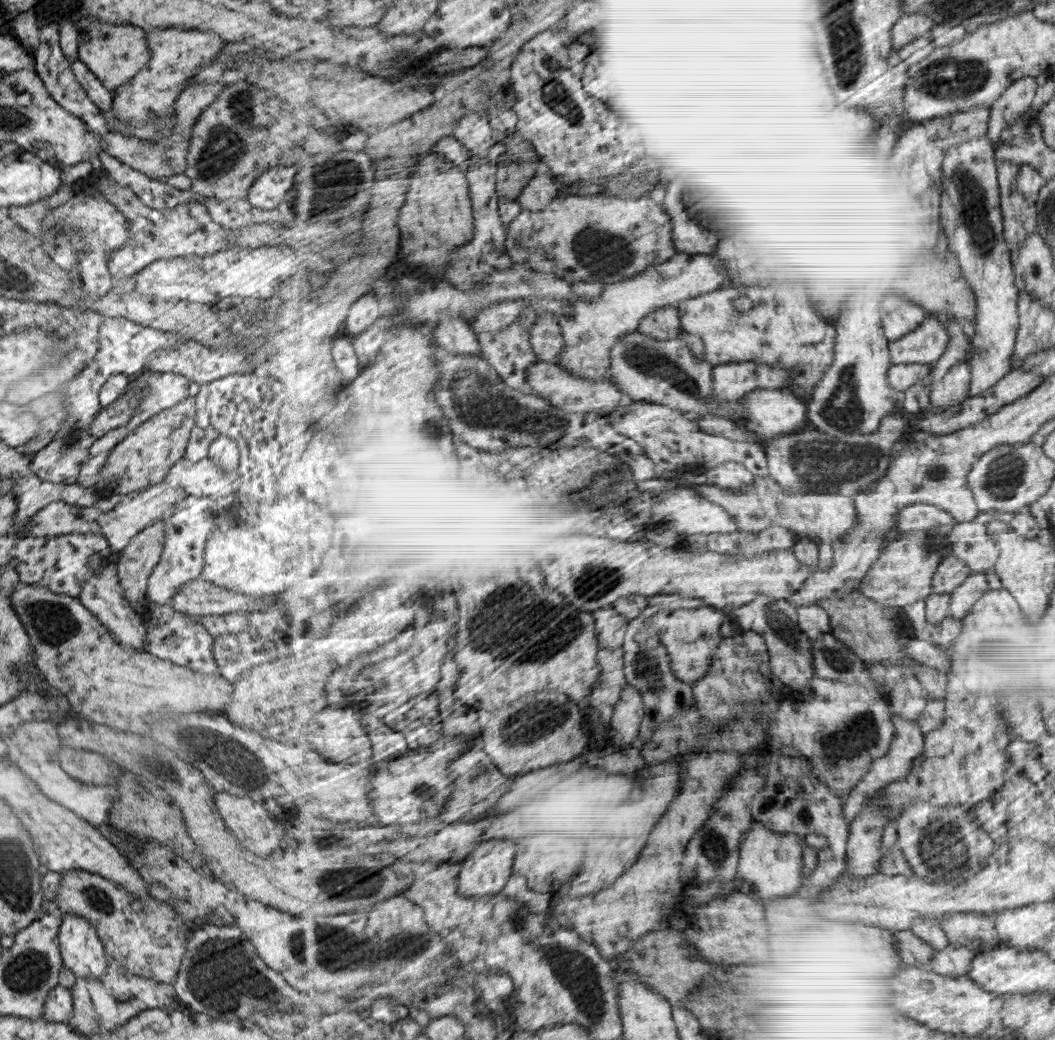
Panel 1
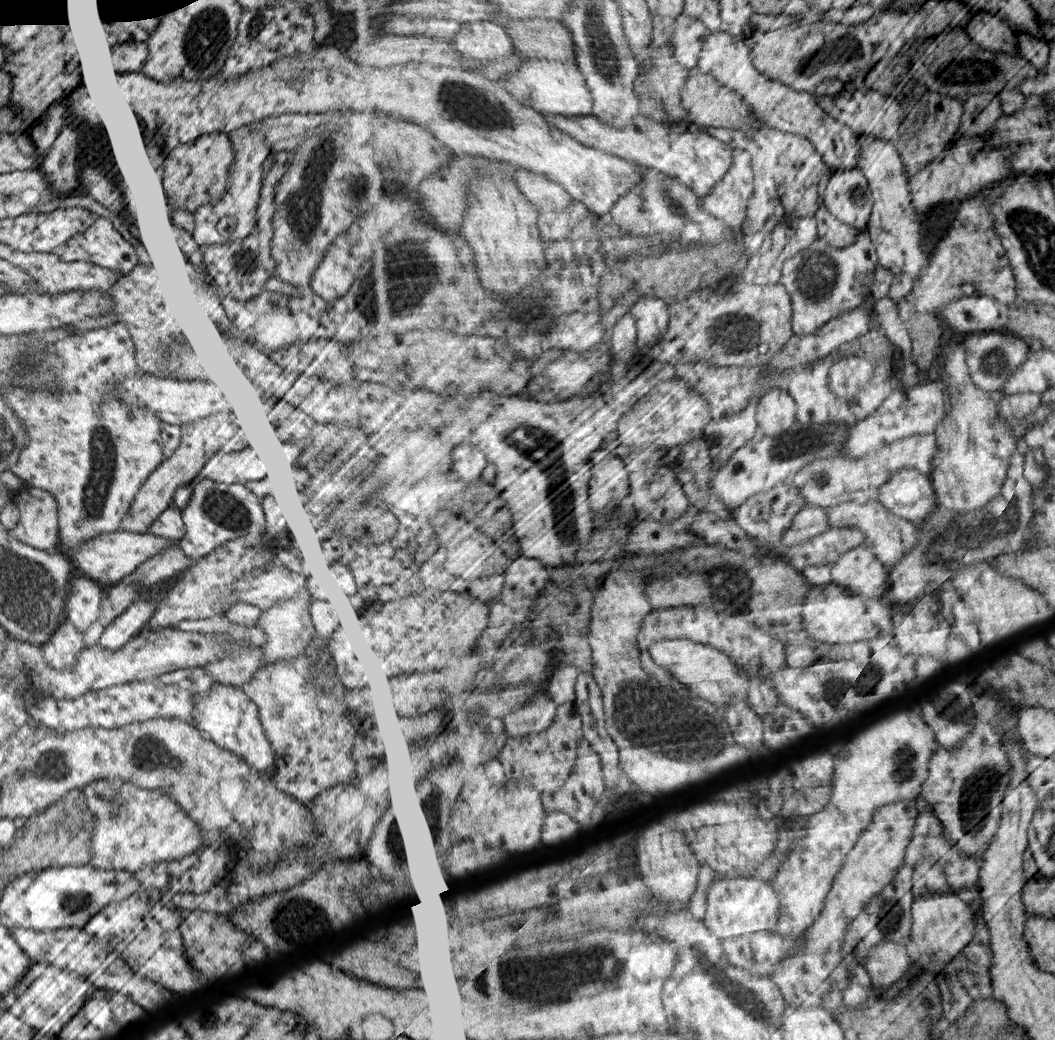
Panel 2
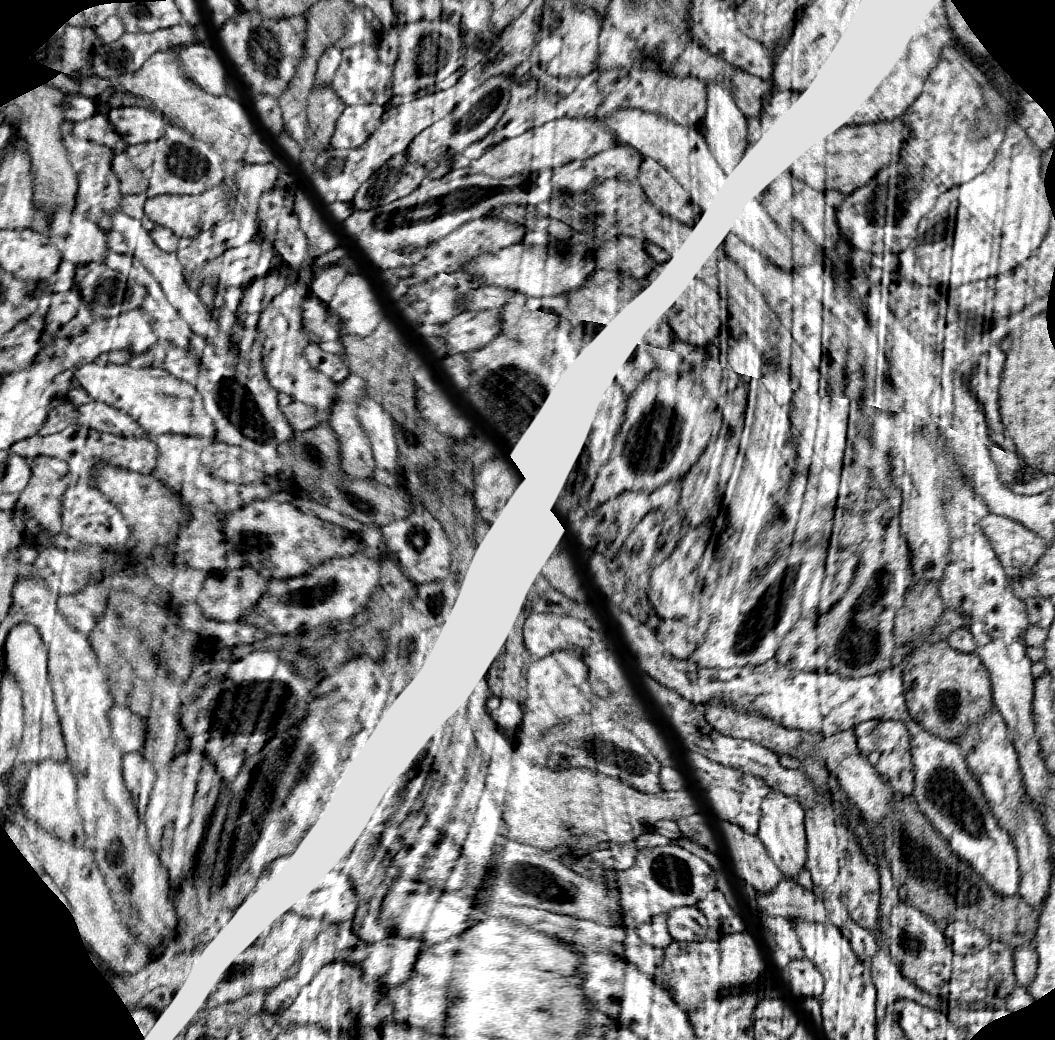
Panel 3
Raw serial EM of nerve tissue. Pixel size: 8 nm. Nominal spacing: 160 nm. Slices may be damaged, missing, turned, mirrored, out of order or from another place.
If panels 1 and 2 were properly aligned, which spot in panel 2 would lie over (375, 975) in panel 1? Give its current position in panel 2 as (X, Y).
(566, 1006)

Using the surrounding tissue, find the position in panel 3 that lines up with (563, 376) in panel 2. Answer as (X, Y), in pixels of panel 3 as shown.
(330, 654)

